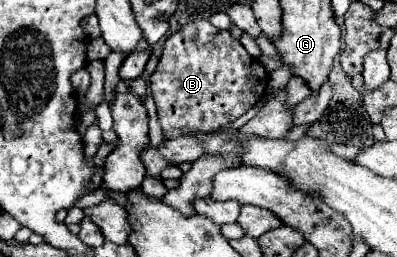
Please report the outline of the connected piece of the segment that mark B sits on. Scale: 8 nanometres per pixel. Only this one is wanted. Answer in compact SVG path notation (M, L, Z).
M208 20L188 22L172 34L150 76L163 140L192 132L212 132L234 122L264 98L266 86L268 72L264 66L228 30L218 30Z

